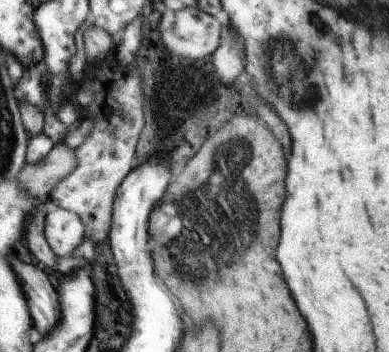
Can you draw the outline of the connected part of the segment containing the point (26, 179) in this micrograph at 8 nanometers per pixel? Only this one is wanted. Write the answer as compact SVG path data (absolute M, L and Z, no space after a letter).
M65 142L56 143L49 154L34 163L25 163L17 182L31 199L48 200L50 190L77 166L73 149Z

